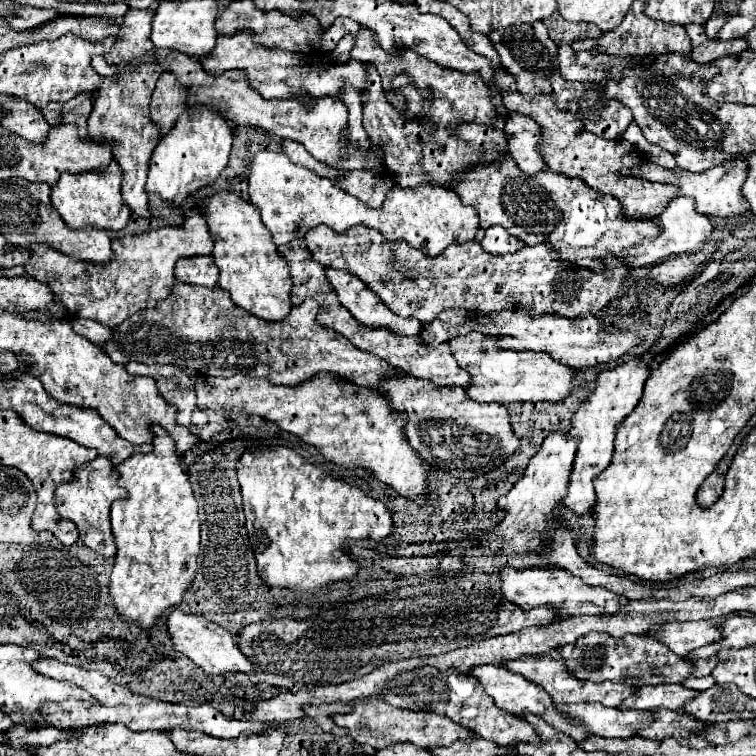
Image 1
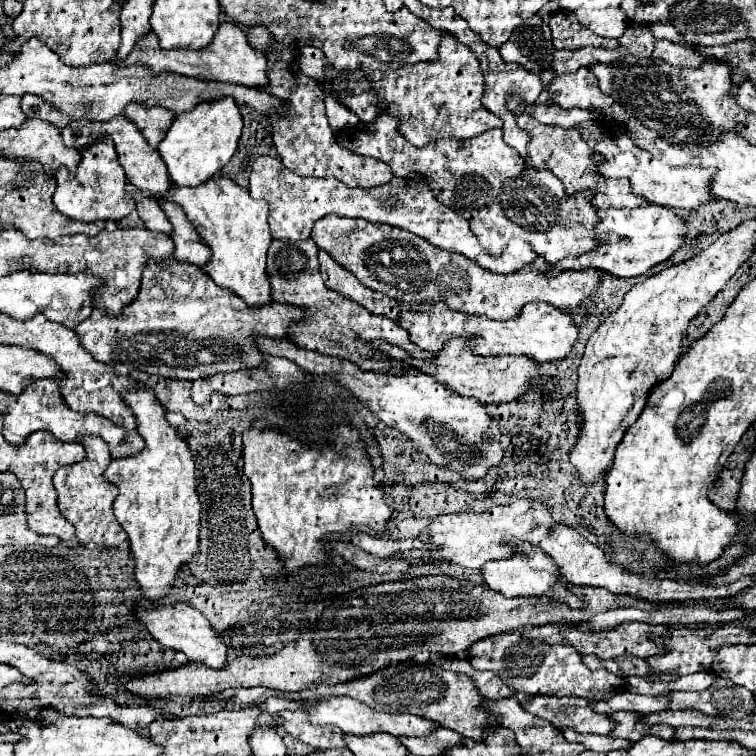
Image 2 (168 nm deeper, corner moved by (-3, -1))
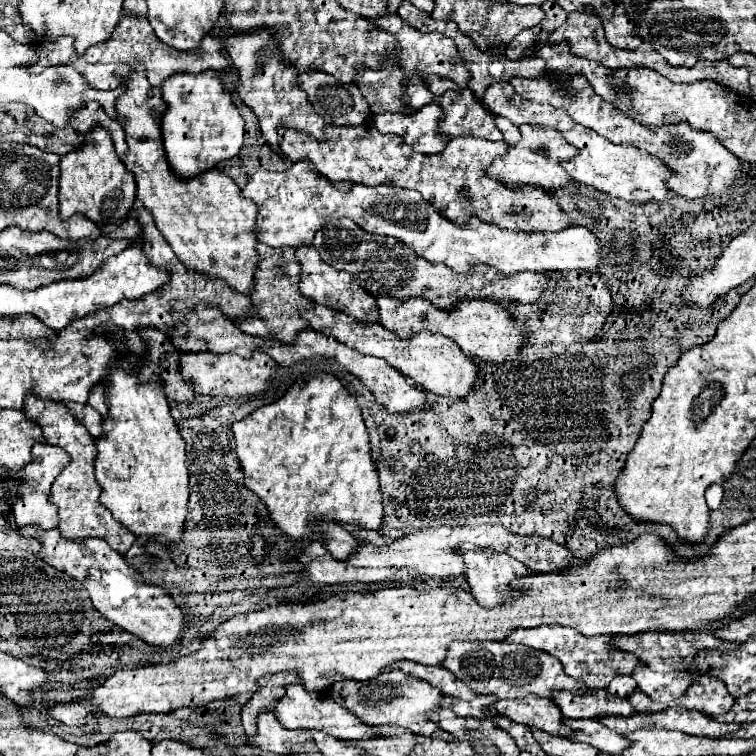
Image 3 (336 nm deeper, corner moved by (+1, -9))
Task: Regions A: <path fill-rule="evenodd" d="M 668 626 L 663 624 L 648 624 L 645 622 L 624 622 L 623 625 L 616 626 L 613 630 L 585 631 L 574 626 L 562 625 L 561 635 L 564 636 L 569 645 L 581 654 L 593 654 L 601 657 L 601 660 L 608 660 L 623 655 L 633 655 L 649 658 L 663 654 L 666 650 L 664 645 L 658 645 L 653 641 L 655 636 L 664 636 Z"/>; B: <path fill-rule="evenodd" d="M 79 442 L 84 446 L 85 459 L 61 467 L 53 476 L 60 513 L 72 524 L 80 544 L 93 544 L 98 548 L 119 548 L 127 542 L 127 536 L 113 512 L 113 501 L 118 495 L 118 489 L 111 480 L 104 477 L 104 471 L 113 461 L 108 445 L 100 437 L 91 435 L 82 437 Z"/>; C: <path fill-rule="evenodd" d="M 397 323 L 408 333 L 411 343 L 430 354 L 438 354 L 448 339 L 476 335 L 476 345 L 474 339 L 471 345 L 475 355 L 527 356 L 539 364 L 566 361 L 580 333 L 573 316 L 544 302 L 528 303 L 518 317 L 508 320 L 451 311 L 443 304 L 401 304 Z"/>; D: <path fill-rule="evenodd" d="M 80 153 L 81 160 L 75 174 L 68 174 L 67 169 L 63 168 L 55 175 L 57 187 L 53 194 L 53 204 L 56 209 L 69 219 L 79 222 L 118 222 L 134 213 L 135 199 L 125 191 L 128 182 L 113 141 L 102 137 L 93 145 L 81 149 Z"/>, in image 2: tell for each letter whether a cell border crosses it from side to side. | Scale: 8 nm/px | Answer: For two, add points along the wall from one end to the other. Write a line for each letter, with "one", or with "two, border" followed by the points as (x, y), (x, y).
A: one
B: one
C: one
D: one

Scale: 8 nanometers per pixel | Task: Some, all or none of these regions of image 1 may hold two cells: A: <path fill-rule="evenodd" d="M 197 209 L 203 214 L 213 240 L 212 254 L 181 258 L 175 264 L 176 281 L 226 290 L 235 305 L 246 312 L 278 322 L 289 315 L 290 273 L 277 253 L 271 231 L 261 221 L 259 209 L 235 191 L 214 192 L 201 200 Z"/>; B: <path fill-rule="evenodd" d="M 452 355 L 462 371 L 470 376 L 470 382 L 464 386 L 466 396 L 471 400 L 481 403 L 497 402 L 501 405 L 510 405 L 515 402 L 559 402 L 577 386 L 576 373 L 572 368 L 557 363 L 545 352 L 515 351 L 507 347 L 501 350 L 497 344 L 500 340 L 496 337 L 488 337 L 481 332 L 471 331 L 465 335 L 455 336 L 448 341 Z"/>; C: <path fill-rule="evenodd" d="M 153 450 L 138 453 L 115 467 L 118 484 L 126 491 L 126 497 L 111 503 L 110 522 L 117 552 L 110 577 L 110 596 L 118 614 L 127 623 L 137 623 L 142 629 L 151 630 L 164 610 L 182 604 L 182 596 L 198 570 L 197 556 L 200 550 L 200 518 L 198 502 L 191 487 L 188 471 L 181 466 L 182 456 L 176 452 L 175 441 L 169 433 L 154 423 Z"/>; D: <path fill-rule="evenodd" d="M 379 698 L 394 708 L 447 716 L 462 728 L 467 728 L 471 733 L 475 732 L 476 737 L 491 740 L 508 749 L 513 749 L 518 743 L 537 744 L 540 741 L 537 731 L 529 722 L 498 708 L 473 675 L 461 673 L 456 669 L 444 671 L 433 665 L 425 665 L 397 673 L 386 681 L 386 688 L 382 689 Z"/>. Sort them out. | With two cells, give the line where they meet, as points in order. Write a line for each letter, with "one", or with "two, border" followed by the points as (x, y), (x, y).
A: two, border (212, 254), (214, 265), (218, 270), (216, 280), (218, 286)
B: one
C: one
D: one

